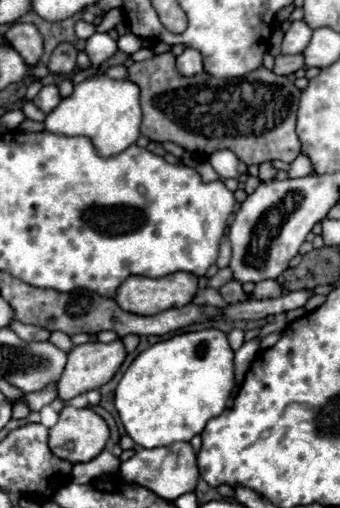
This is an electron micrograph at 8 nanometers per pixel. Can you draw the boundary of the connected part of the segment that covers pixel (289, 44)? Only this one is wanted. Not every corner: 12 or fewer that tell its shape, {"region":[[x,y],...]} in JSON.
{"region":[[292,21],[282,55],[302,53],[312,39],[304,21]]}

